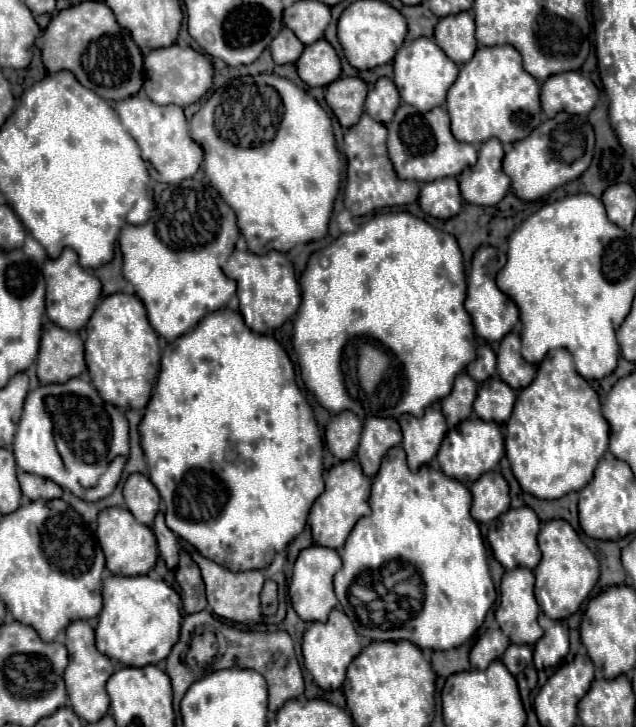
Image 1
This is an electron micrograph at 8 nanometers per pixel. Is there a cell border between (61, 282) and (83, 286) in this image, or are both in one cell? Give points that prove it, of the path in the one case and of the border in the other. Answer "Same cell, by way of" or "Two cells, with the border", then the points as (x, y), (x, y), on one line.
Same cell, by way of (69, 291), (76, 299)

